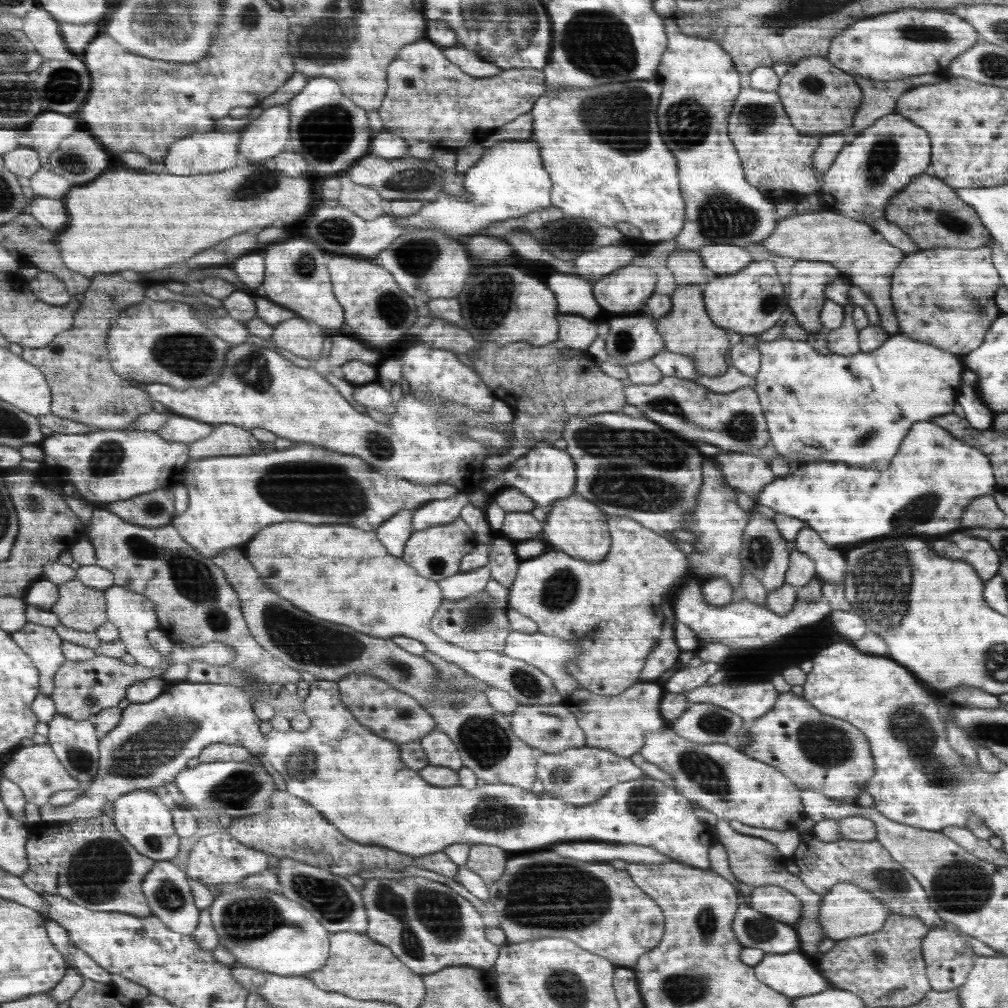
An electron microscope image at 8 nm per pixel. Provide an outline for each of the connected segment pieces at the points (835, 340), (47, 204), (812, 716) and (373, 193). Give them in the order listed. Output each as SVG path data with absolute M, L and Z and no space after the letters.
M848 304L844 307L843 324L835 330L826 332L824 338L830 348L830 353L841 355L854 355L860 351L859 332L853 322L854 306Z
M36 195L29 202L27 212L34 214L50 230L62 232L70 225L70 214L66 204L56 198Z
M791 691L782 693L765 716L744 721L743 730L748 736L740 752L776 767L801 790L818 791L828 798L853 805L876 775L872 750L861 730L845 719L822 713L808 699Z
M346 173L338 174L341 181L338 202L340 206L346 206L350 212L364 220L374 220L382 216L382 198L377 190L368 186L354 184L352 178Z

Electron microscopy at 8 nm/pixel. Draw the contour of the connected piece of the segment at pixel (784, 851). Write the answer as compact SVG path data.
M729 821L729 825L738 833L762 838L774 844L782 856L789 859L792 858L798 844L800 844L800 832L797 829L776 830L774 828L748 826L739 821Z

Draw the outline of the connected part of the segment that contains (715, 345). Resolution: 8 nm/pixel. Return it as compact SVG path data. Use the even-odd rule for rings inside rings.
M689 285L679 287L671 295L672 310L664 314L656 322L657 330L664 338L665 350L674 354L686 354L694 358L698 371L702 376L722 376L728 370L728 364L724 360L724 354L728 350L728 338L726 330L718 327L705 307L703 298L703 286Z

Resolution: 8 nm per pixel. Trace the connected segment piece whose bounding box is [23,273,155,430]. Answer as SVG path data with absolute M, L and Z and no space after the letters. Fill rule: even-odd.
M100 274L93 279L93 286L85 295L82 307L76 316L77 325L72 331L64 332L53 345L44 348L25 347L24 358L43 370L53 387L53 414L71 420L79 421L90 427L100 429L124 429L126 424L132 426L134 421L142 415L154 412L154 400L148 390L141 390L132 386L130 379L118 374L114 370L110 358L108 344L109 331L112 324L124 311L145 301L149 284L144 282L128 282L124 276L118 274Z

